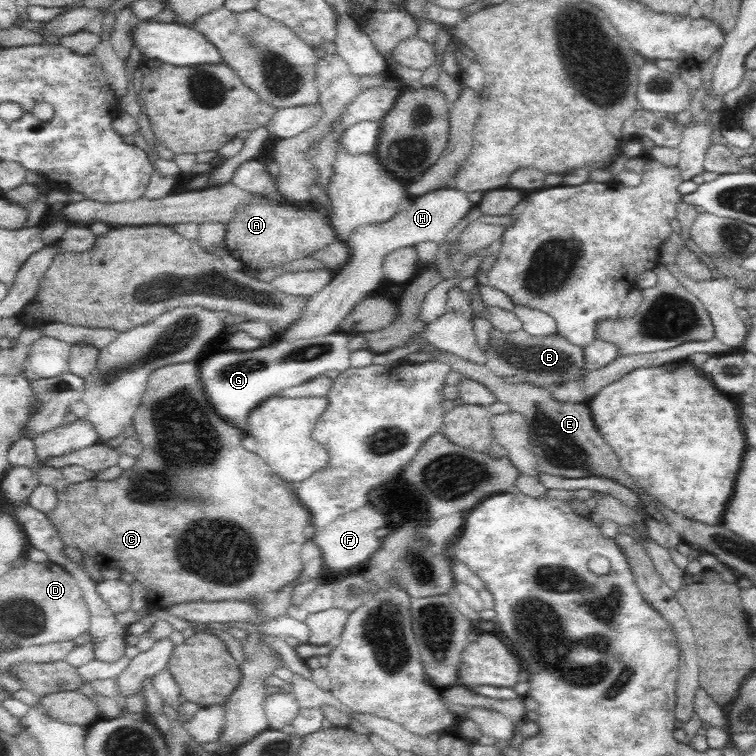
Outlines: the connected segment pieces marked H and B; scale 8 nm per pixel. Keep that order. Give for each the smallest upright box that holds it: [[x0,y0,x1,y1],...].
[[276,186,476,341],[485,326,586,391]]

